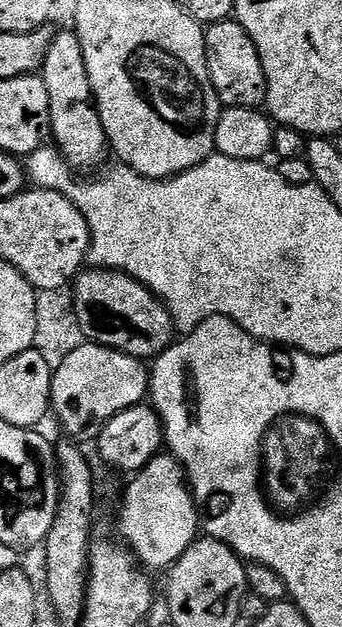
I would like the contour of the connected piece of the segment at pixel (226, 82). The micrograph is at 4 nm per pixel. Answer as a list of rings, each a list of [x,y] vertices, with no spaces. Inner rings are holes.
[[[234,18],[223,19],[206,28],[205,57],[213,89],[224,108],[259,109],[266,104],[267,82],[257,45],[253,45],[253,37],[249,37],[249,33],[245,33],[245,29]]]

